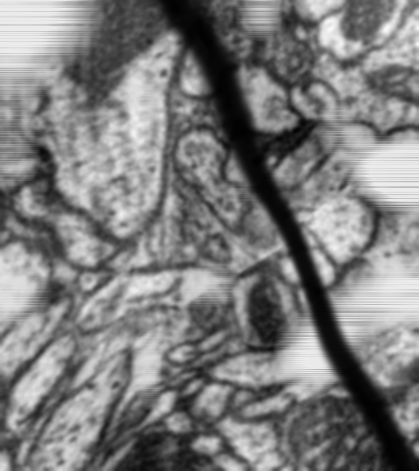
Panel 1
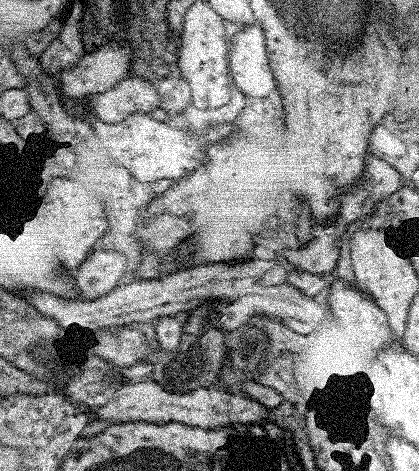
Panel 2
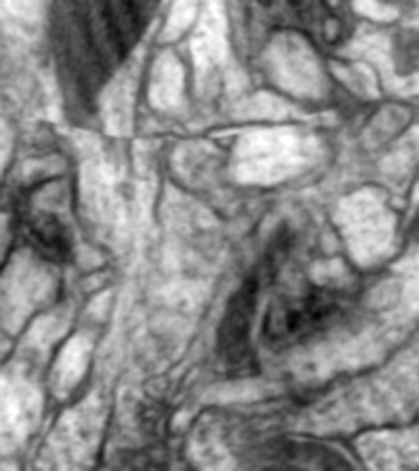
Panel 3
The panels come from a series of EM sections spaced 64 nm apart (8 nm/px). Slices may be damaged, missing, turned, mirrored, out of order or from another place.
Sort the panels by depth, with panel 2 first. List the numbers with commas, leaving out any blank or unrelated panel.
2, 1, 3

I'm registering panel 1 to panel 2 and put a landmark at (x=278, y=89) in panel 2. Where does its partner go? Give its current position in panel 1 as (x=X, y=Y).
(x=171, y=86)

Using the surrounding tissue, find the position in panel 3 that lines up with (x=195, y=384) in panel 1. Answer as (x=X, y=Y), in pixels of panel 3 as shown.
(x=166, y=414)

